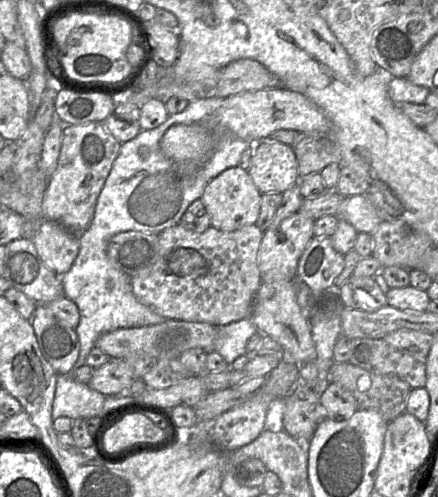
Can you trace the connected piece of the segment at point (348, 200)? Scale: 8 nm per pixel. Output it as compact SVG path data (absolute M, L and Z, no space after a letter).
M364 195L344 197L336 216L349 222L359 232L371 233L382 219Z

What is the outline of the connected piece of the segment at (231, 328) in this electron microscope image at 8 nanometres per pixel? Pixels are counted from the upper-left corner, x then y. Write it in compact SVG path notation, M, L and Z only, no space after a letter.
M249 317L216 327L215 351L222 355L230 367L236 358L247 354L247 341L258 329Z

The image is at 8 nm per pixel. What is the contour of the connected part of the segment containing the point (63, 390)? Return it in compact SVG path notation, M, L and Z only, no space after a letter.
M58 374L52 404L53 420L68 417L72 420L100 417L106 396L92 389L88 384L79 383L69 375Z

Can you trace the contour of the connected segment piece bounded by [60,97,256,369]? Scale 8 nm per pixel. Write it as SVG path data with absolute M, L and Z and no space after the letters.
M213 97L191 101L182 112L169 115L165 122L158 127L151 130L141 130L135 138L121 144L119 154L97 199L93 219L88 228L78 234L78 255L70 270L64 275L60 275L64 296L77 305L80 313L80 321L75 329L80 350L74 369L86 364L89 353L95 347L96 341L101 335L117 329L142 327L171 320L161 317L136 298L132 291L132 277L120 270L109 258L107 246L111 237L120 232L140 231L159 234L163 230L179 224L189 205L195 200L201 199L206 185L224 170L238 166L244 150L248 146L254 147L256 142L248 142L232 133L213 132L214 148L208 159L196 169L192 164L178 165L162 152L160 142L168 128L176 124L201 123L213 115L224 100L222 97Z

